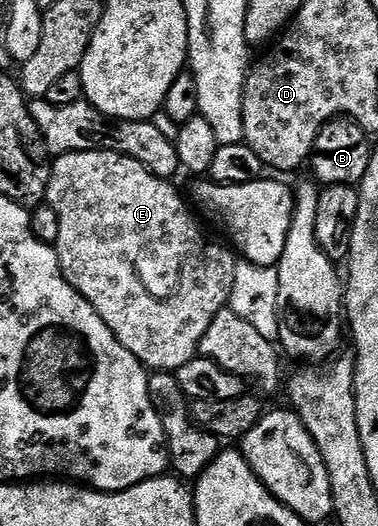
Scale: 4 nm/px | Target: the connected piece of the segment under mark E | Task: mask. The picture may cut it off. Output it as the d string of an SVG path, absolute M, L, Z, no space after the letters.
M114 149L71 151L67 155L58 156L52 162L51 176L45 196L46 206L51 207L53 213L57 213L57 241L53 246L59 258L63 276L67 278L69 285L73 285L77 289L77 293L81 293L81 297L85 297L89 301L89 305L93 305L93 309L97 309L101 321L105 321L105 325L109 325L109 329L115 334L117 341L121 341L121 345L125 345L125 349L129 349L129 353L133 353L133 357L137 357L139 362L152 372L169 371L174 373L181 365L196 358L201 337L205 337L205 329L209 329L209 321L213 321L213 317L217 317L217 313L230 304L233 281L237 277L237 271L235 271L236 252L227 245L217 248L216 251L207 251L207 243L203 240L203 231L199 228L198 221L191 216L190 209L187 208L188 200L186 198L183 200L175 192L175 185L174 182L159 179L148 167Z

